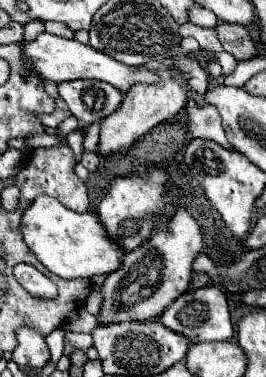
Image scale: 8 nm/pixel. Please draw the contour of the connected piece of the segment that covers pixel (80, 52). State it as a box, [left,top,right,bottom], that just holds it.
[21,33,157,91]

